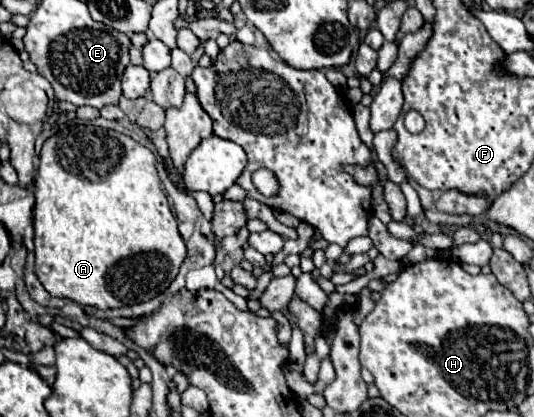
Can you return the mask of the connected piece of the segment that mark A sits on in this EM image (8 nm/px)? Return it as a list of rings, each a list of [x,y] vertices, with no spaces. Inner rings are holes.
[[[67,124],[45,140],[35,176],[35,274],[57,298],[111,310],[155,298],[173,282],[187,256],[149,148],[115,130]]]

